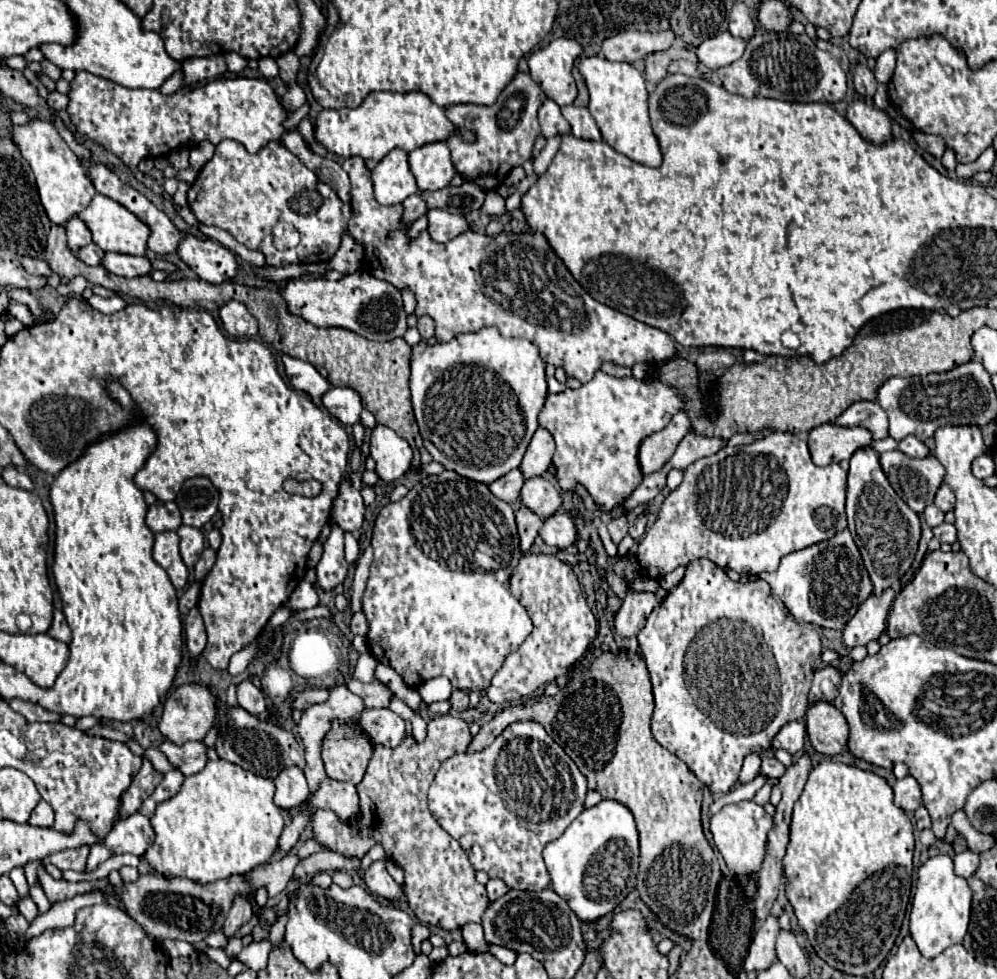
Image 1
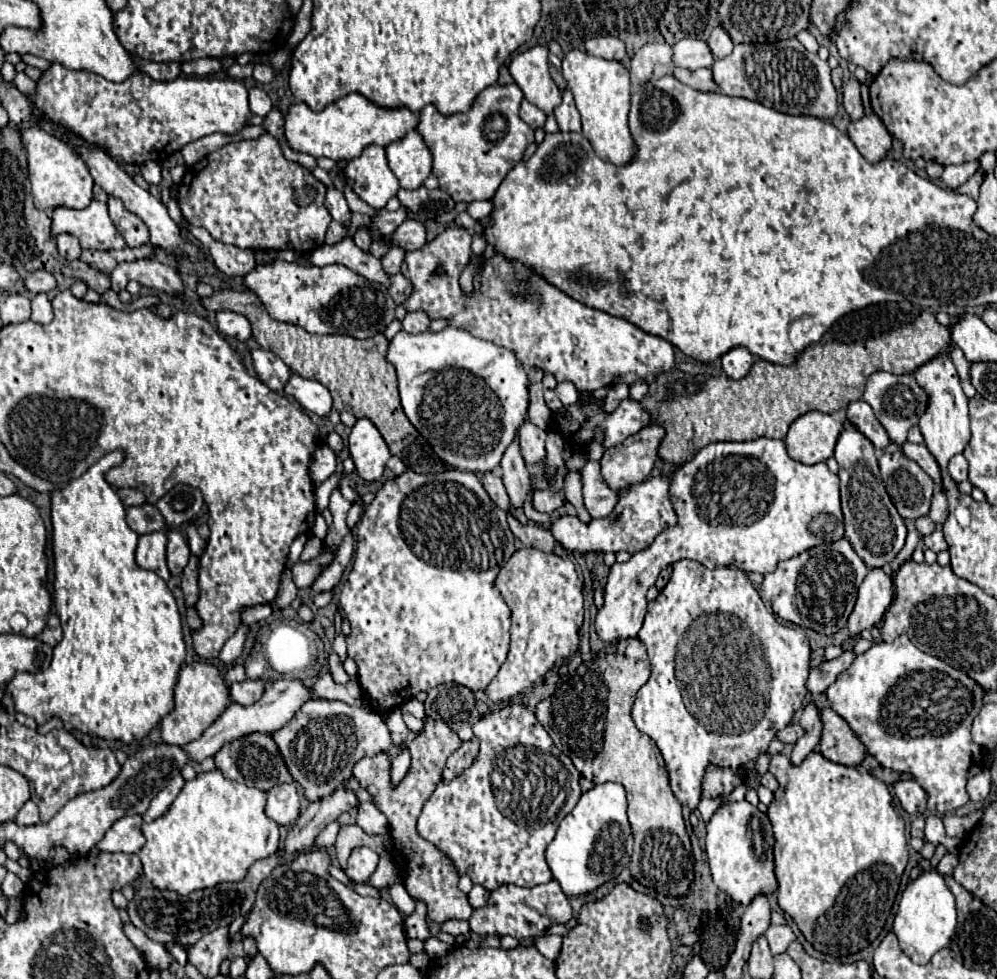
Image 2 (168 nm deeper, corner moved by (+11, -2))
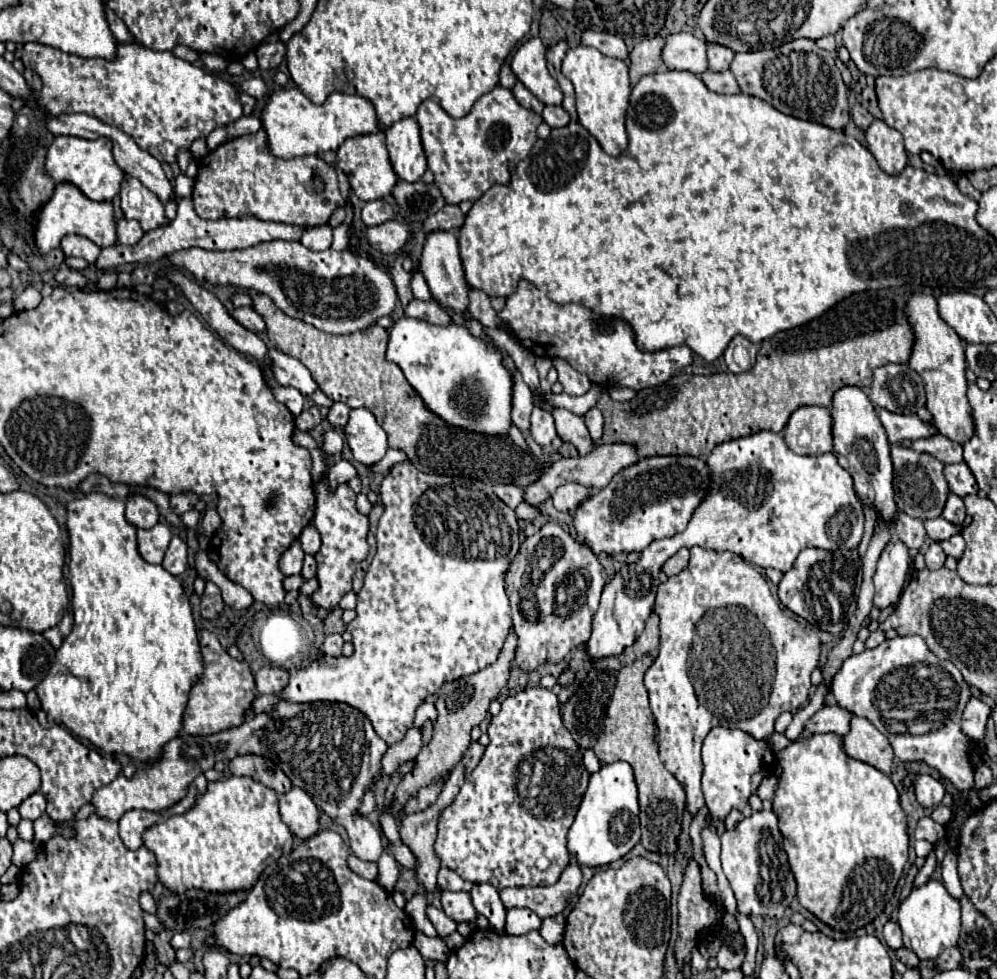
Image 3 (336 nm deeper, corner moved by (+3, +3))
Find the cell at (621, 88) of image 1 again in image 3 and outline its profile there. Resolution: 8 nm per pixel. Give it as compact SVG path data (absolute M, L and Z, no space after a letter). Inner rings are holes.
M577 46L567 50L561 72L575 86L579 122L597 138L597 142L609 156L619 156L621 152L625 152L627 150L625 114L629 106L629 96L631 96L627 64L619 58L605 56L595 48Z

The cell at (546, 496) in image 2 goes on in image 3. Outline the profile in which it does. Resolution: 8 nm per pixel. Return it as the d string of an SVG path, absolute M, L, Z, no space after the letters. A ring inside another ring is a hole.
M567 482L563 486L559 486L555 490L555 494L551 496L553 506L559 512L575 512L577 506L581 504L581 500L589 494L589 488L583 484L575 484L575 482Z

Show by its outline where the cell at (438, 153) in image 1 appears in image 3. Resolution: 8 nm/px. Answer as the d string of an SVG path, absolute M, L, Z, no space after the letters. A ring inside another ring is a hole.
M415 118L395 122L387 132L387 150L395 174L405 182L417 182L427 170L427 158L421 144L419 124Z

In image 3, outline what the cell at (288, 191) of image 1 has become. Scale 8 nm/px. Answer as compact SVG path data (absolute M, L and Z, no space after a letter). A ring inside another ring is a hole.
M265 130L227 140L217 150L203 156L197 162L197 168L199 172L197 172L195 186L193 186L193 206L195 206L195 212L205 220L253 216L265 222L287 222L287 224L303 226L309 230L309 228L325 226L331 214L341 206L341 192L337 186L335 168L319 156L301 156L301 158L291 158L291 160L275 158L267 150Z

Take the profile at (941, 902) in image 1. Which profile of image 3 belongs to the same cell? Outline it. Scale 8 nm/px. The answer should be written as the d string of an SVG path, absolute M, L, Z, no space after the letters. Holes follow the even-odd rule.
M929 880L923 886L911 890L911 894L899 906L899 926L903 930L903 942L907 950L913 950L919 960L933 960L945 948L957 946L959 930L961 930L961 906L959 900L953 898L943 882Z

